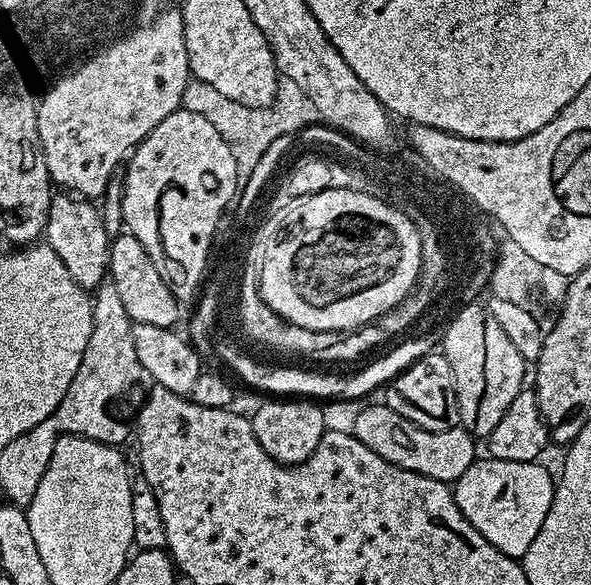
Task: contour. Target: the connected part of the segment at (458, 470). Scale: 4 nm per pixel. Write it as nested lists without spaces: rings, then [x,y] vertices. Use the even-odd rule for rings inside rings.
[[[383,403],[358,410],[350,432],[359,441],[366,443],[374,455],[382,455],[386,463],[394,463],[406,471],[414,471],[418,475],[426,475],[445,483],[456,482],[478,457],[477,438],[467,429],[457,427],[446,431],[426,431],[418,427],[418,423],[410,423],[410,419],[398,415],[398,411]]]

